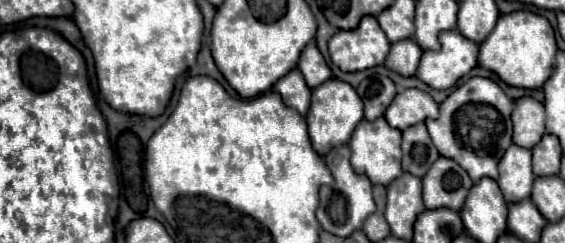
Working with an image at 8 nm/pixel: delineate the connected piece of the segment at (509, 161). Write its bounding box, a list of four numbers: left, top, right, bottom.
[499,144,535,204]

